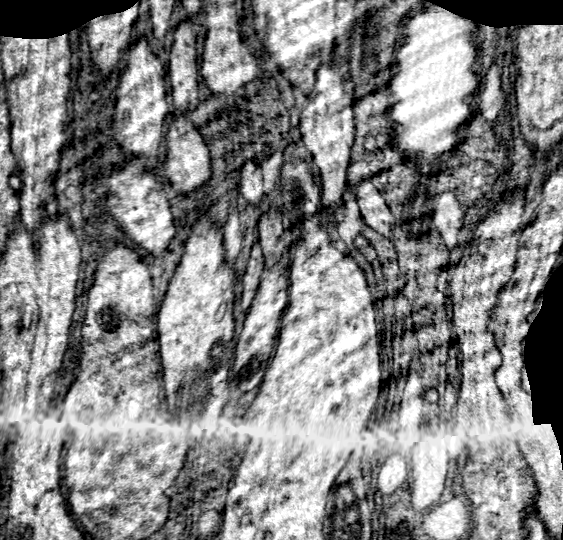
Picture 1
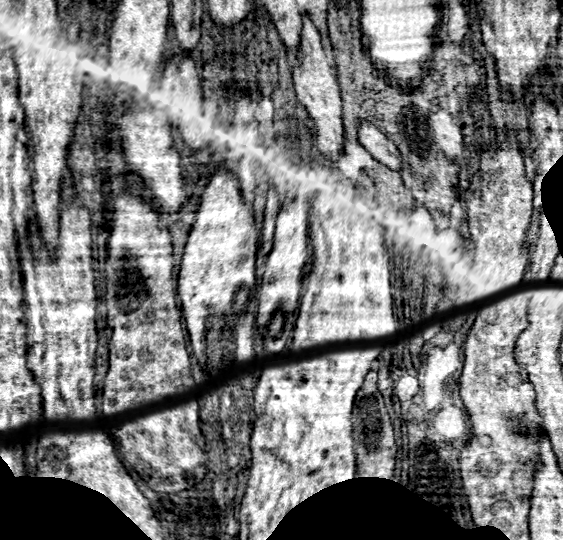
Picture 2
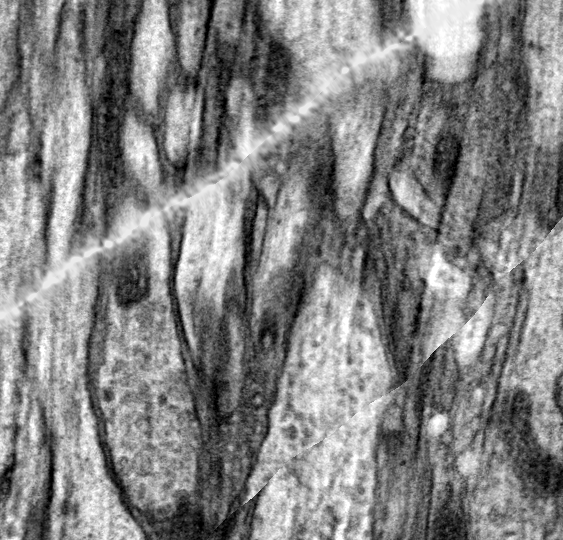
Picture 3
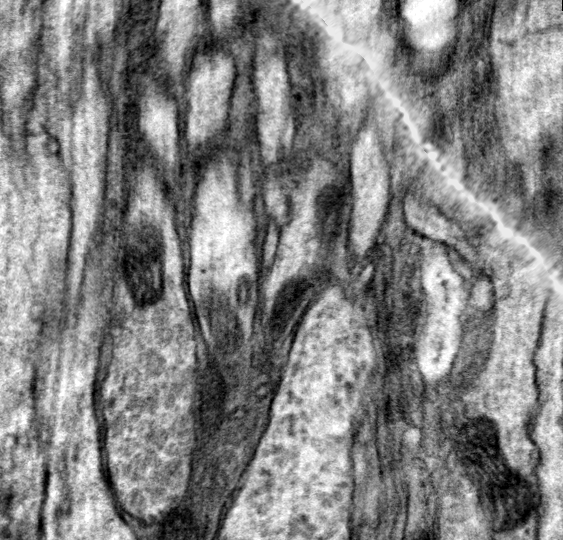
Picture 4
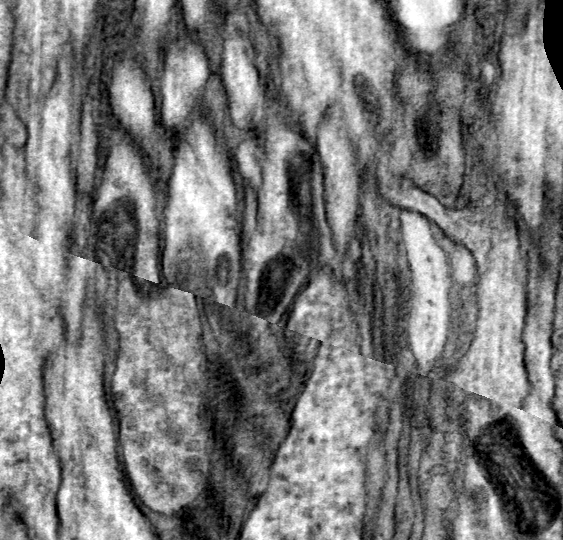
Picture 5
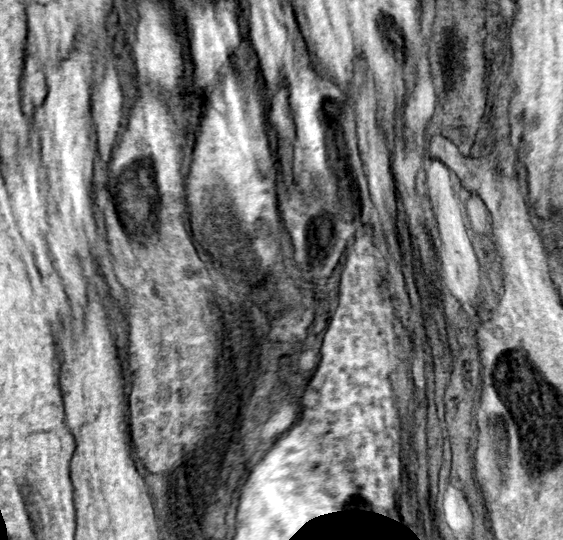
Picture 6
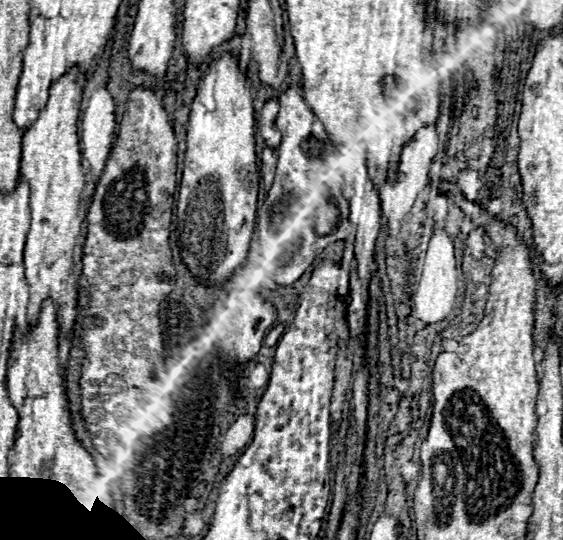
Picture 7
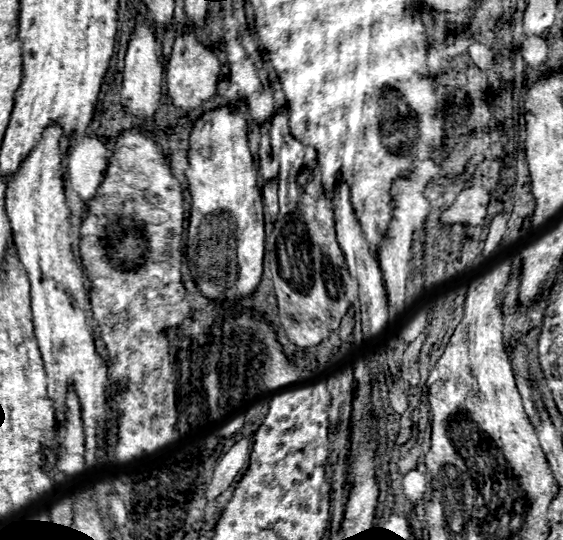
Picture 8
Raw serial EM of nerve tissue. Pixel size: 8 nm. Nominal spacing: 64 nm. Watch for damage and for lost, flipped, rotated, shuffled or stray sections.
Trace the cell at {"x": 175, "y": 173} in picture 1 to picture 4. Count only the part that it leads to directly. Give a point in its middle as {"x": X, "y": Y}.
{"x": 210, "y": 89}

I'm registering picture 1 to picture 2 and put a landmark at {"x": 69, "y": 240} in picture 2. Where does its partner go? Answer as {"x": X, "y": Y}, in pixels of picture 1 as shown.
{"x": 53, "y": 266}

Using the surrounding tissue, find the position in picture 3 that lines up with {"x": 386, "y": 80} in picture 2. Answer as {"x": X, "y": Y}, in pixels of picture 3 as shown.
{"x": 433, "y": 105}

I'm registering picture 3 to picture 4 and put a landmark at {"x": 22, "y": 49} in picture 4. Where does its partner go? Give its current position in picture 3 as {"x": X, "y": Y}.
{"x": 6, "y": 38}

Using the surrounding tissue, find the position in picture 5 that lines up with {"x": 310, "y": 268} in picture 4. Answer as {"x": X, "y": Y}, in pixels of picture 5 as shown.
{"x": 294, "y": 246}

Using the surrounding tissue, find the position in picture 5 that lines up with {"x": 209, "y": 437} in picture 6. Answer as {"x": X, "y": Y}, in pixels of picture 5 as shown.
{"x": 207, "y": 483}

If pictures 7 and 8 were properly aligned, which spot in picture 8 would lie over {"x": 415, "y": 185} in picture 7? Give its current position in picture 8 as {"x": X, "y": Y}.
{"x": 413, "y": 219}

